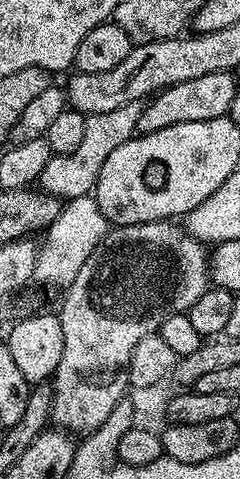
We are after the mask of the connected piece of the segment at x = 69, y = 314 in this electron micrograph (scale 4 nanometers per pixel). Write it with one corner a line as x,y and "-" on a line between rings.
161,220
158,222
139,222
129,226
118,226
109,229
108,235
90,252
90,260
82,264
78,276
63,291
64,303
58,307
60,323
62,324
62,364
58,364
54,377
51,379
52,387
52,417
51,421
57,427
63,428
73,436
87,436
93,434
98,428
98,424
106,421
106,416
114,412
114,404
125,401
124,390
129,389
128,365
130,355
134,352
134,347
138,345
138,340
147,334
155,334
159,331
161,324
168,319
171,314
187,314
189,308
210,288
210,250
205,243
198,241
193,234
189,234
183,225
172,220

